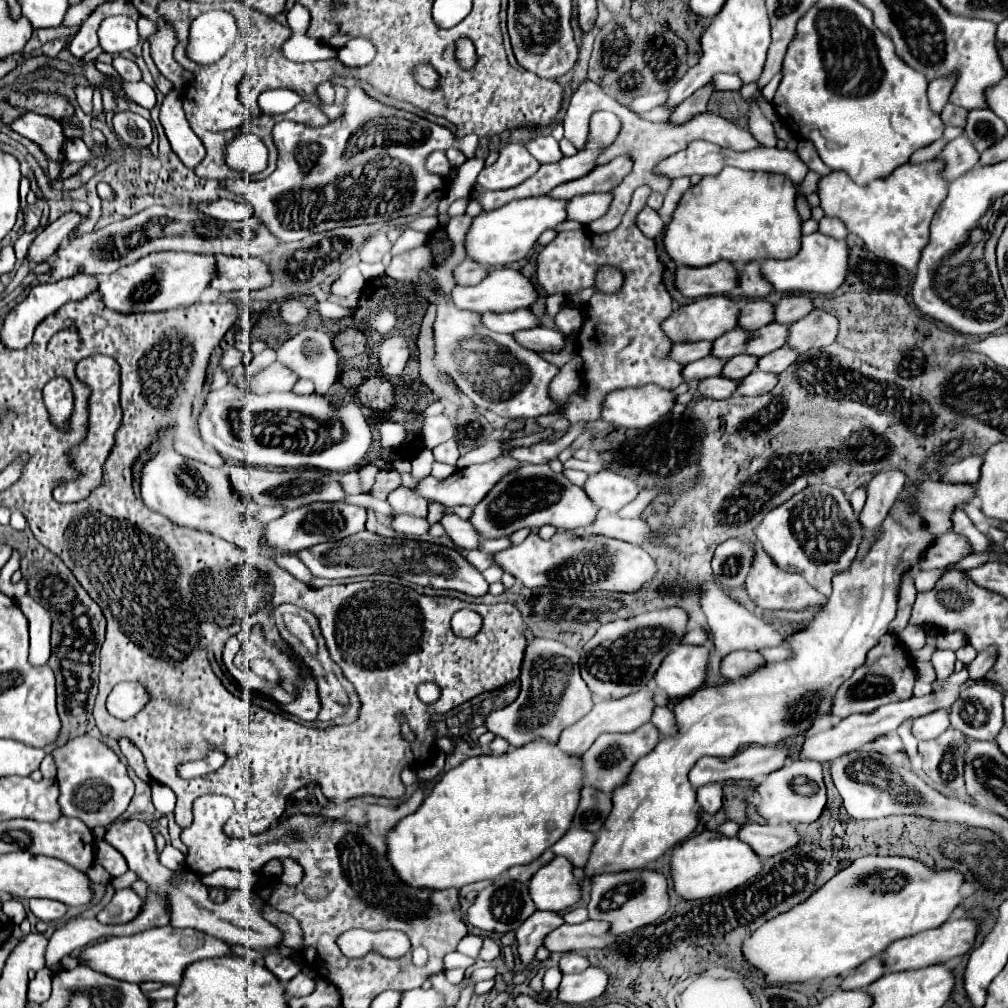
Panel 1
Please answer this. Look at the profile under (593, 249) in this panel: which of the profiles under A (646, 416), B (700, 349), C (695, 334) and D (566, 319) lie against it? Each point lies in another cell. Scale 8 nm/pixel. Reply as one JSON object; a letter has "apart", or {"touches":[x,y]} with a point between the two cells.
{"A":{"touches":[631,387]},"B":{"touches":[674,358]},"C":{"touches":[663,328]},"D":{"touches":[582,320]}}

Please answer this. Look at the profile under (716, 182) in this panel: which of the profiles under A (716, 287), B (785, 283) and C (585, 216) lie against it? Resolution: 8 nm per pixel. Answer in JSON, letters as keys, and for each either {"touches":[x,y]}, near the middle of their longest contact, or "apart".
{"A":{"touches":[709,265]},"B":{"touches":[788,257]},"C":"apart"}

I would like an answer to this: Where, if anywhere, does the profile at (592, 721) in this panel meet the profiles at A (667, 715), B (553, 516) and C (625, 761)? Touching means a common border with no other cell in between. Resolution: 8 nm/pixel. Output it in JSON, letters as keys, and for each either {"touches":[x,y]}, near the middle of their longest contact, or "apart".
{"A":{"touches":[652,712]},"B":"apart","C":{"touches":[613,732]}}

